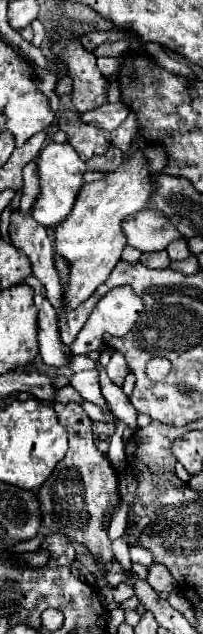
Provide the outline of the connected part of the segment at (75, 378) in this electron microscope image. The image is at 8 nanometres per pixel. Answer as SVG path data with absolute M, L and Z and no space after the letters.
M98 368L88 370L88 372L76 372L70 378L72 388L88 402L96 404L104 414L110 414L110 406L106 402L106 398L100 392L100 384L98 384Z

